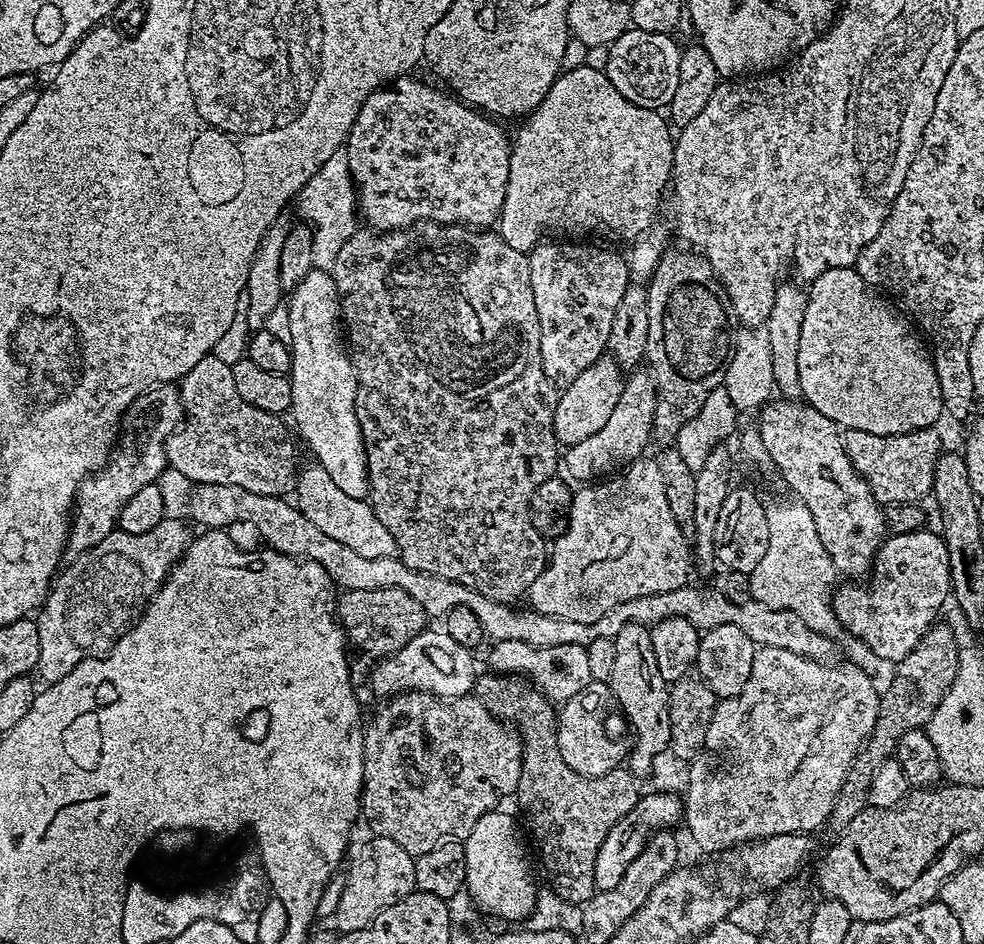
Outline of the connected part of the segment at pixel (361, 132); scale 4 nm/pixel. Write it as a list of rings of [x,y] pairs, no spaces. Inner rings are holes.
[[[412,74],[398,76],[387,86],[371,92],[348,131],[348,171],[356,184],[363,219],[365,216],[376,230],[411,228],[429,217],[437,224],[463,224],[477,230],[495,225],[500,218],[506,182],[510,178],[512,140],[509,133],[507,136],[491,115],[414,77]]]

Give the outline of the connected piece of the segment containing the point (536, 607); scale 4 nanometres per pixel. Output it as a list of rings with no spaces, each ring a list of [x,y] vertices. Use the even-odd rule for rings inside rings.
[[[641,458],[635,460],[634,463],[629,464],[627,468],[623,469],[619,474],[613,475],[611,478],[601,479],[599,482],[589,483],[587,486],[580,486],[575,489],[572,497],[572,505],[570,506],[570,514],[568,515],[568,525],[562,535],[555,537],[554,543],[550,548],[550,559],[542,570],[542,574],[538,574],[538,578],[534,578],[534,582],[529,586],[526,593],[526,600],[529,600],[531,611],[541,612],[542,614],[550,614],[551,616],[557,616],[558,618],[570,618],[570,622],[598,622],[598,618],[602,618],[602,614],[606,614],[606,610],[614,610],[614,606],[618,606],[622,602],[630,602],[630,598],[646,598],[650,594],[666,594],[666,590],[678,590],[679,588],[685,587],[689,583],[688,575],[694,572],[694,552],[690,547],[689,537],[682,531],[678,526],[678,522],[674,520],[674,513],[670,510],[670,505],[666,502],[666,490],[662,487],[662,474],[658,474],[658,466],[656,465],[655,459],[652,458]]]

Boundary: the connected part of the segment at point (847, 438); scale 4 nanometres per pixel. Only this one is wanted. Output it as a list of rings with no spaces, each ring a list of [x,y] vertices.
[[[935,427],[915,428],[913,432],[903,432],[901,436],[879,436],[870,434],[866,430],[847,429],[843,433],[844,449],[858,474],[870,486],[874,498],[882,506],[895,506],[898,504],[916,504],[923,496],[927,497],[932,491],[934,482],[934,466],[938,462],[942,451],[940,436]]]

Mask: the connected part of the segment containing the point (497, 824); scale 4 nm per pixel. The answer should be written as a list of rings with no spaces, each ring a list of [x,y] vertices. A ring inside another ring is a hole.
[[[505,810],[488,812],[463,841],[466,850],[466,892],[484,912],[504,920],[523,921],[536,904],[538,885],[532,877],[532,864],[520,837],[516,820]]]

